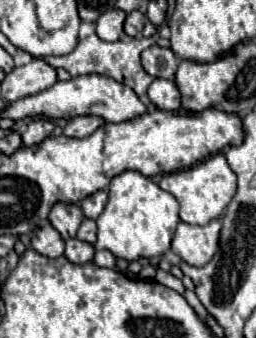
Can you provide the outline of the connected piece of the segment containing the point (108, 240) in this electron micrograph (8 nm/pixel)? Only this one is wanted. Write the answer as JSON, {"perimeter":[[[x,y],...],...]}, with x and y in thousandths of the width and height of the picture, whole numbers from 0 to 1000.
{"perimeter":[[[496,503],[496,509],[473,509],[465,521],[449,521],[434,533],[410,621],[379,645],[371,734],[379,740],[434,740],[457,763],[488,763],[488,769],[543,769],[551,757],[566,757],[566,763],[637,757],[668,728],[668,704],[676,704],[676,686],[684,686],[691,663],[699,663],[699,604],[691,604],[684,580],[629,562],[598,533],[582,533],[551,509]]]}

